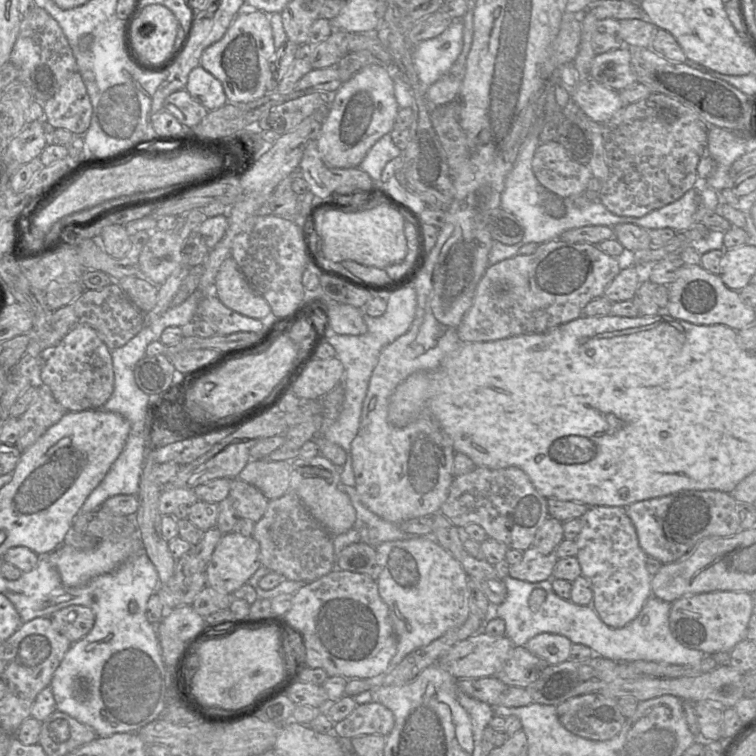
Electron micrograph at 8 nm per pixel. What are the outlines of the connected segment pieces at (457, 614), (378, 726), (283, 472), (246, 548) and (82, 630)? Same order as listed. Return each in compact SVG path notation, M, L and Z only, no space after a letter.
M432 536L388 541L375 548L381 566L377 579L378 592L389 608L397 637L397 651L390 661L390 669L411 652L464 624L470 615L469 576Z
M379 702L358 704L344 720L335 723L333 733L338 738L353 739L363 735L387 736L393 729L393 712Z
M250 460L238 478L255 486L268 500L280 498L290 490L291 461Z
M234 532L223 534L206 566L207 586L232 595L261 566L255 538Z
M71 605L56 611L50 619L54 629L75 643L93 628L95 615L89 607Z

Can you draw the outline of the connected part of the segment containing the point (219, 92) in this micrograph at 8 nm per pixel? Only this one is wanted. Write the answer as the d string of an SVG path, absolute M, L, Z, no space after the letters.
M202 66L190 72L185 90L209 111L219 109L228 102L222 83Z

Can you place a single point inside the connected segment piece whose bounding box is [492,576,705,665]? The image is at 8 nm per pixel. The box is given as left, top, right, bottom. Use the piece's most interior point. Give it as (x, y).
(648, 637)

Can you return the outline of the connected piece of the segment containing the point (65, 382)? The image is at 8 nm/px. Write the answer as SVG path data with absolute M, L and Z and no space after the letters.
M77 324L47 353L39 383L51 391L67 412L102 409L114 390L111 350L92 327Z

